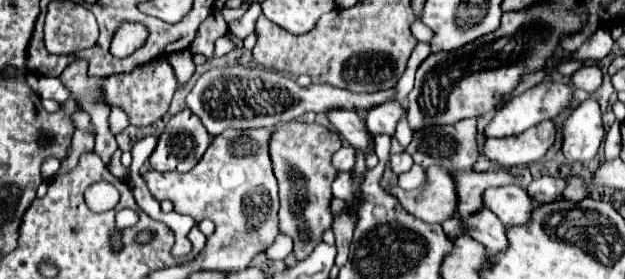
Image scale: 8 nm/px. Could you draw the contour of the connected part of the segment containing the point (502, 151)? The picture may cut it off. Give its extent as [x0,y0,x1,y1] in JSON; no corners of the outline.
[482,120,556,168]

